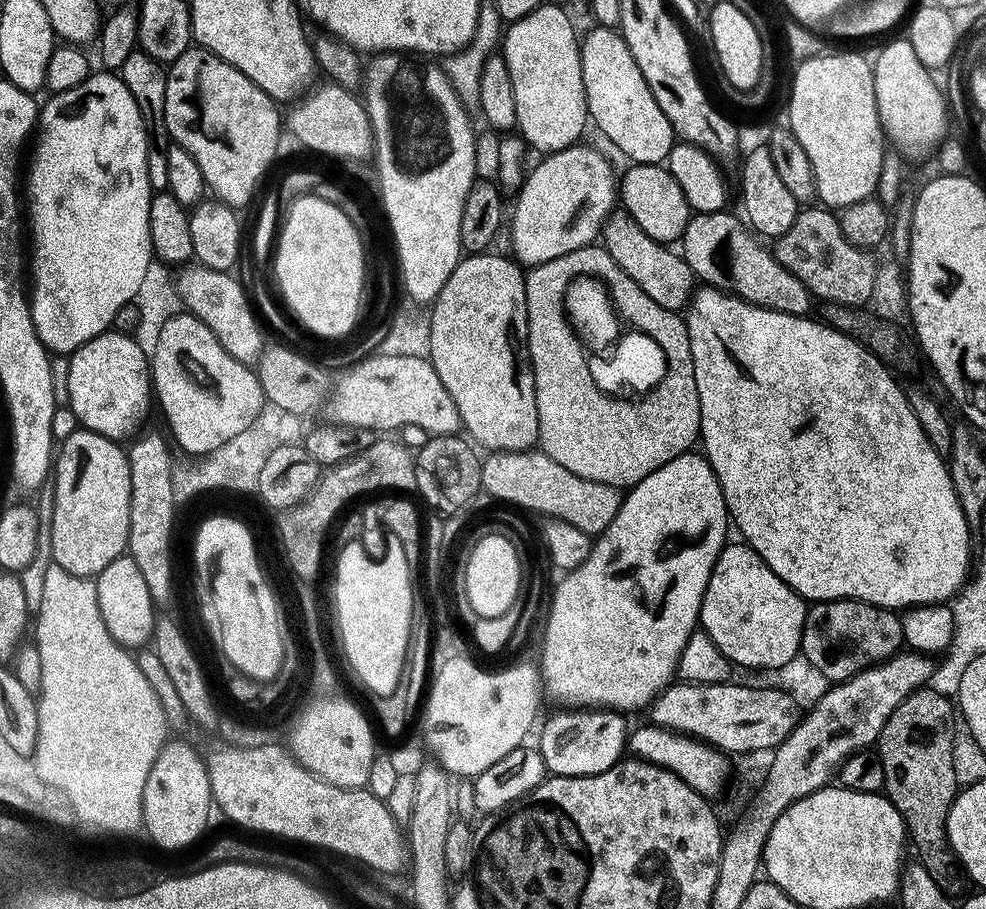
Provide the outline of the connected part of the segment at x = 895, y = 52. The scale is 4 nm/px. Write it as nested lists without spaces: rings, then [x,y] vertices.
[[[907,38],[892,40],[872,64],[874,98],[878,102],[878,118],[884,127],[887,143],[909,161],[931,157],[944,143],[948,132],[950,109],[941,85],[936,85],[933,73],[914,54]]]

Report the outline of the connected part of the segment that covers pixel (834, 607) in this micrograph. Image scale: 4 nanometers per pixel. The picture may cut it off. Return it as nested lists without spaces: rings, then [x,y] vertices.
[[[825,600],[807,609],[800,639],[800,652],[831,682],[846,681],[874,664],[880,664],[902,648],[900,616],[893,609],[879,608],[865,600]]]

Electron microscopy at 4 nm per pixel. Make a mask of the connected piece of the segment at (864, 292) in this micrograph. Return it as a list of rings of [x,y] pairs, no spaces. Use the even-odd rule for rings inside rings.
[[[804,206],[799,209],[790,226],[781,236],[775,237],[774,255],[778,263],[786,268],[799,282],[805,284],[813,297],[821,296],[828,304],[847,304],[849,306],[864,306],[869,303],[874,294],[875,274],[878,260],[871,251],[854,246],[842,234],[837,213],[824,206]]]

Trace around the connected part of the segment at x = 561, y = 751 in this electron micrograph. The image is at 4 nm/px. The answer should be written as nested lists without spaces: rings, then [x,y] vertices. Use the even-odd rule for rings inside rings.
[[[611,709],[560,710],[544,724],[538,747],[545,769],[564,777],[600,774],[619,761],[625,753],[628,739],[627,720]]]

